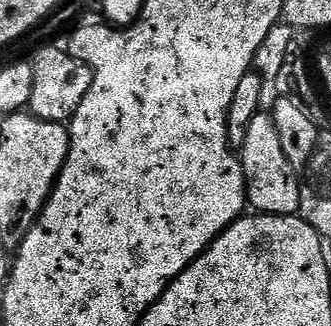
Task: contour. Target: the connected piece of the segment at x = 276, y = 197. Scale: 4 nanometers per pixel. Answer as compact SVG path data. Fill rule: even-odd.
M260 112L249 120L249 132L245 132L245 144L237 157L243 163L243 175L247 185L247 201L252 211L261 214L298 215L301 204L301 178L289 164L277 128L273 125L270 113Z

